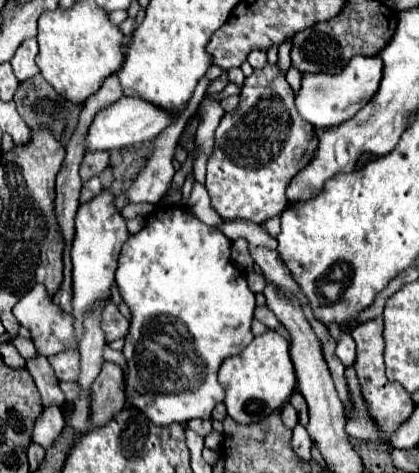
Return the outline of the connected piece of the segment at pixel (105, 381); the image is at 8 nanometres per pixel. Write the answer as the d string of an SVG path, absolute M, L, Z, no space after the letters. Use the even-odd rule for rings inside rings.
M104 362L98 378L92 384L92 422L94 426L102 426L112 418L112 414L120 412L126 406L124 396L124 374L122 368L114 362Z

